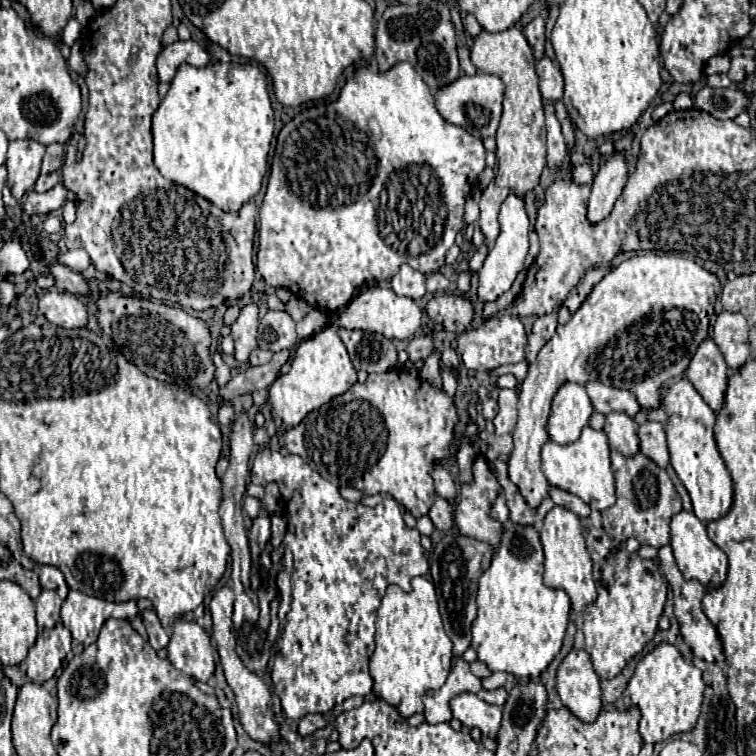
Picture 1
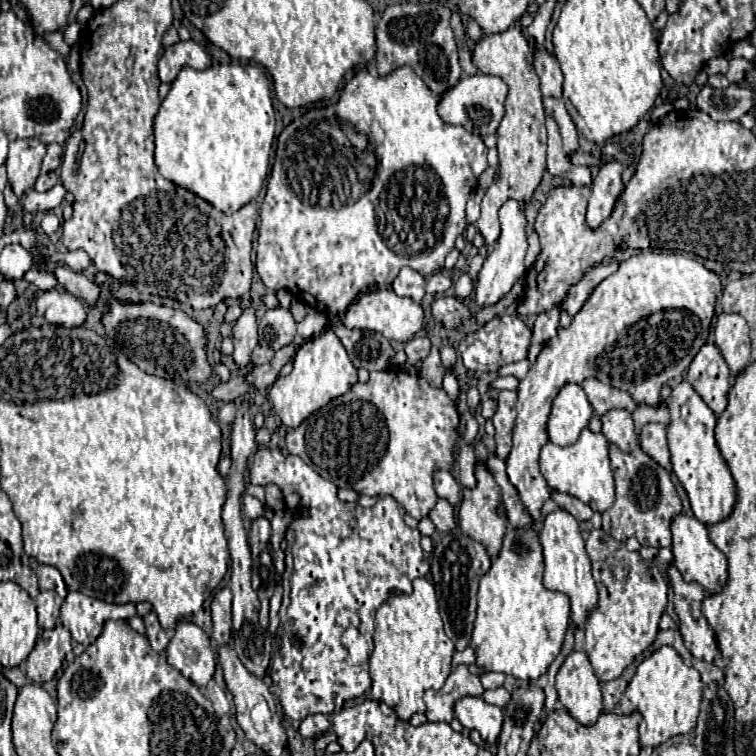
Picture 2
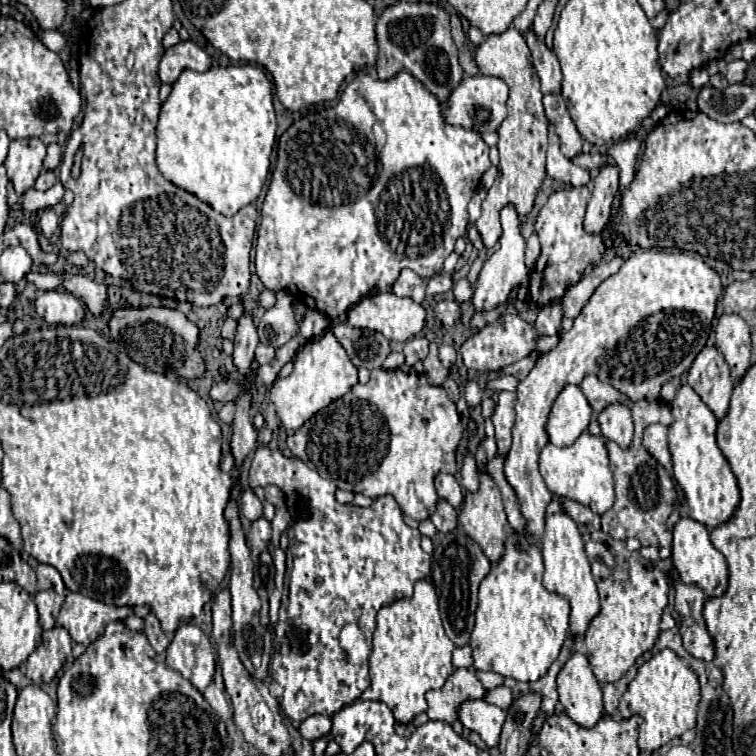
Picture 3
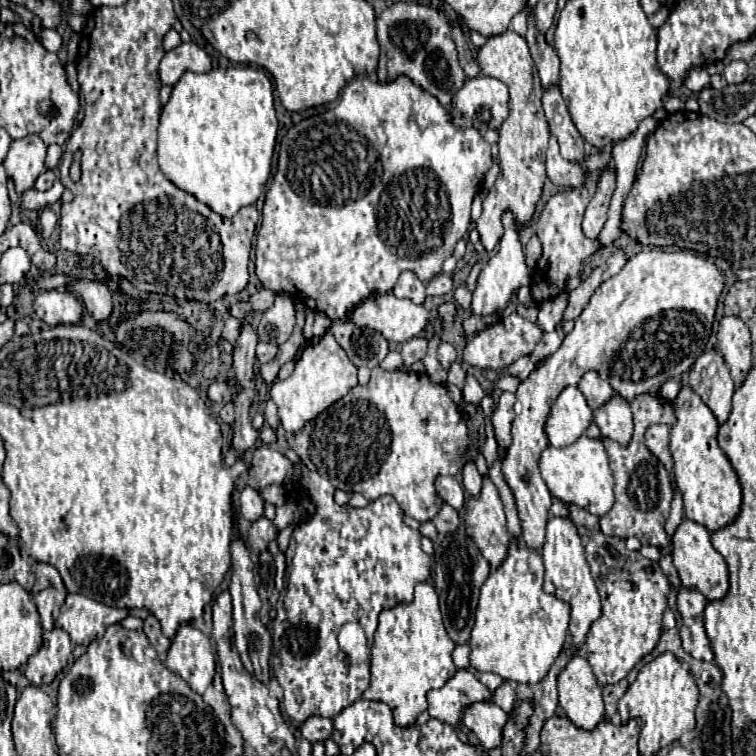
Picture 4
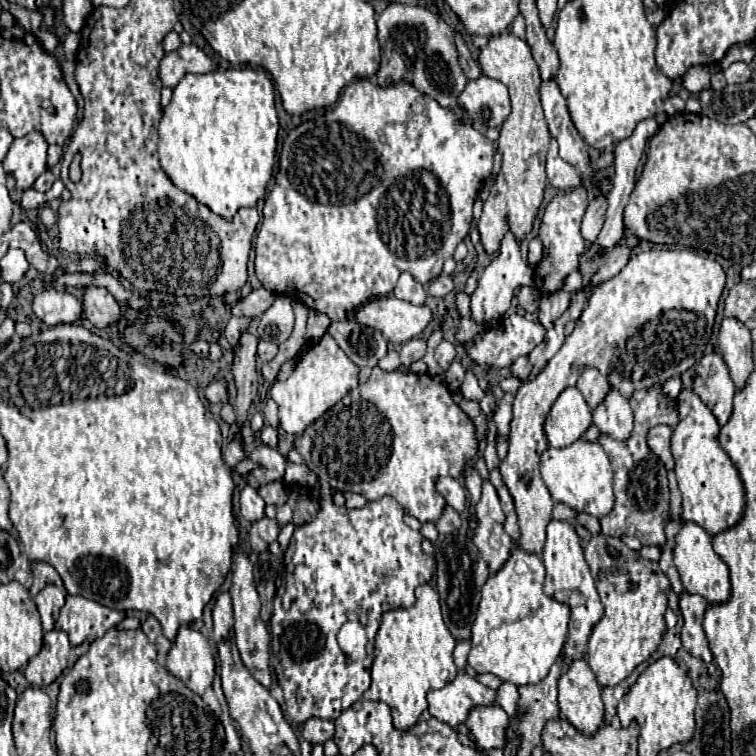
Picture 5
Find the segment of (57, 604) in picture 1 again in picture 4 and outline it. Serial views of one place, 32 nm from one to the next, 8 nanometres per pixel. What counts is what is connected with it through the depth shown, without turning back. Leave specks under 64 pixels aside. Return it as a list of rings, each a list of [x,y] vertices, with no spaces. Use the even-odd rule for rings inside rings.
[[[50,586],[34,596],[38,612],[40,612],[40,621],[44,631],[52,630],[55,627],[56,618],[59,615],[60,608],[64,604],[65,592],[60,592]]]

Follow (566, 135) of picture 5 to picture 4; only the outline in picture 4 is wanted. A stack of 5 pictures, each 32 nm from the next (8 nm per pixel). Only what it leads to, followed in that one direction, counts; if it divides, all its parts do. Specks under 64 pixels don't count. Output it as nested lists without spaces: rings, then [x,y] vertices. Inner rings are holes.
[[[556,84],[544,90],[542,106],[546,112],[546,120],[550,124],[550,132],[558,138],[562,158],[566,158],[568,162],[582,162],[586,158],[584,138],[576,130],[566,108],[566,100],[562,98]]]

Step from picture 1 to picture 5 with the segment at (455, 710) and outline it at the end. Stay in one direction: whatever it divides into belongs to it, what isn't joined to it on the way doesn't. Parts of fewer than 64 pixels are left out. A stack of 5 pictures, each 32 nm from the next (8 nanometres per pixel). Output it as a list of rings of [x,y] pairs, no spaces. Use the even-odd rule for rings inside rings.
[[[500,706],[474,708],[464,724],[474,734],[476,744],[482,750],[504,748],[506,742],[508,742],[506,732],[510,728],[510,720],[508,720],[506,712]]]

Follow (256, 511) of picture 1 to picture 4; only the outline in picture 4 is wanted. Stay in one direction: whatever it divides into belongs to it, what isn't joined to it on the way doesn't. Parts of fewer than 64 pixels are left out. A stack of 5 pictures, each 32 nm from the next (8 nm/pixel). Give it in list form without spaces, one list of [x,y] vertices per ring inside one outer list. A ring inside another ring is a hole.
[[[246,486],[242,490],[242,494],[240,494],[240,512],[250,522],[254,522],[254,520],[258,520],[258,518],[264,516],[264,500],[250,486]]]

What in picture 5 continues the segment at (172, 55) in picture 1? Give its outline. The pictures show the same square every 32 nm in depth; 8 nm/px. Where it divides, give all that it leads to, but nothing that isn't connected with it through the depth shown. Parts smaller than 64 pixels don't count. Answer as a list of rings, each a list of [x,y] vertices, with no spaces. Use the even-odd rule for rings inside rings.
[[[180,46],[162,58],[160,80],[164,86],[174,88],[186,74],[208,74],[214,68],[214,62],[198,46]]]

